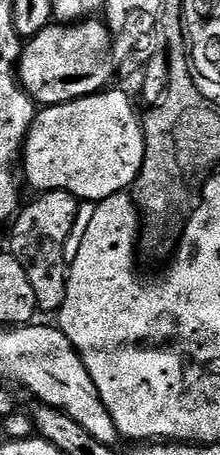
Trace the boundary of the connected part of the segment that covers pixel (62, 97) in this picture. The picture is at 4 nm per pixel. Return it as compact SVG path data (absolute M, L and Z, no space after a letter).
M94 17L71 25L48 26L23 46L16 70L19 83L38 105L55 107L57 103L96 95L109 84L106 82L114 71L116 75L114 36L105 22Z

